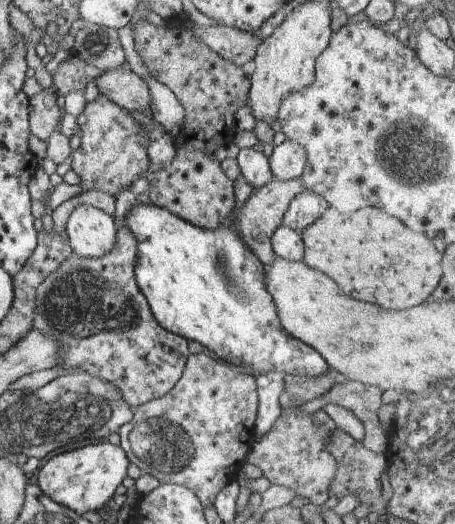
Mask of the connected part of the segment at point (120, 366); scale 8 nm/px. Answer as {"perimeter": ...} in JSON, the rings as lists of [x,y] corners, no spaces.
{"perimeter":[[[124,223],[118,224],[117,236],[114,247],[110,253],[103,255],[101,258],[83,258],[77,254],[72,253],[68,259],[65,259],[56,271],[49,273],[44,281],[35,289],[35,302],[34,302],[34,315],[33,315],[33,328],[41,331],[42,335],[50,336],[54,338],[59,347],[59,358],[57,359],[56,368],[62,371],[68,371],[72,367],[77,367],[77,371],[86,372],[90,375],[99,377],[108,383],[114,385],[115,388],[122,394],[122,397],[126,400],[126,403],[134,411],[142,404],[148,403],[150,400],[155,400],[166,395],[181,378],[183,369],[185,368],[188,356],[188,342],[185,337],[181,335],[169,332],[164,329],[158,320],[151,312],[149,303],[146,296],[141,292],[138,287],[135,278],[135,261],[137,258],[137,239],[131,233],[131,229]]]}

